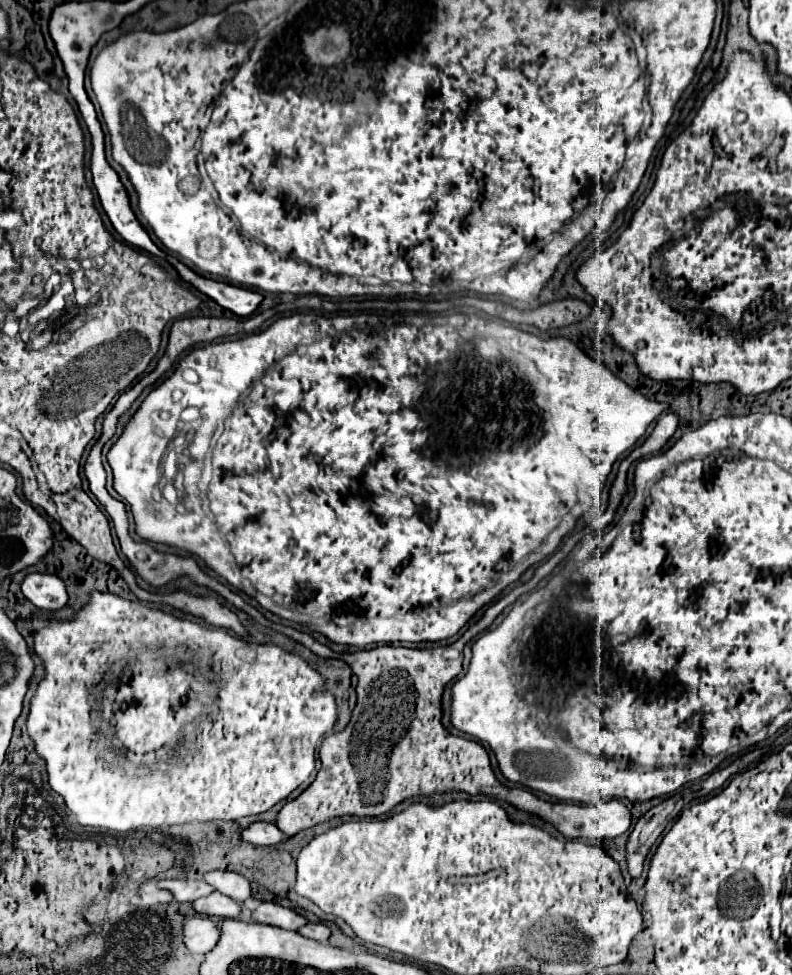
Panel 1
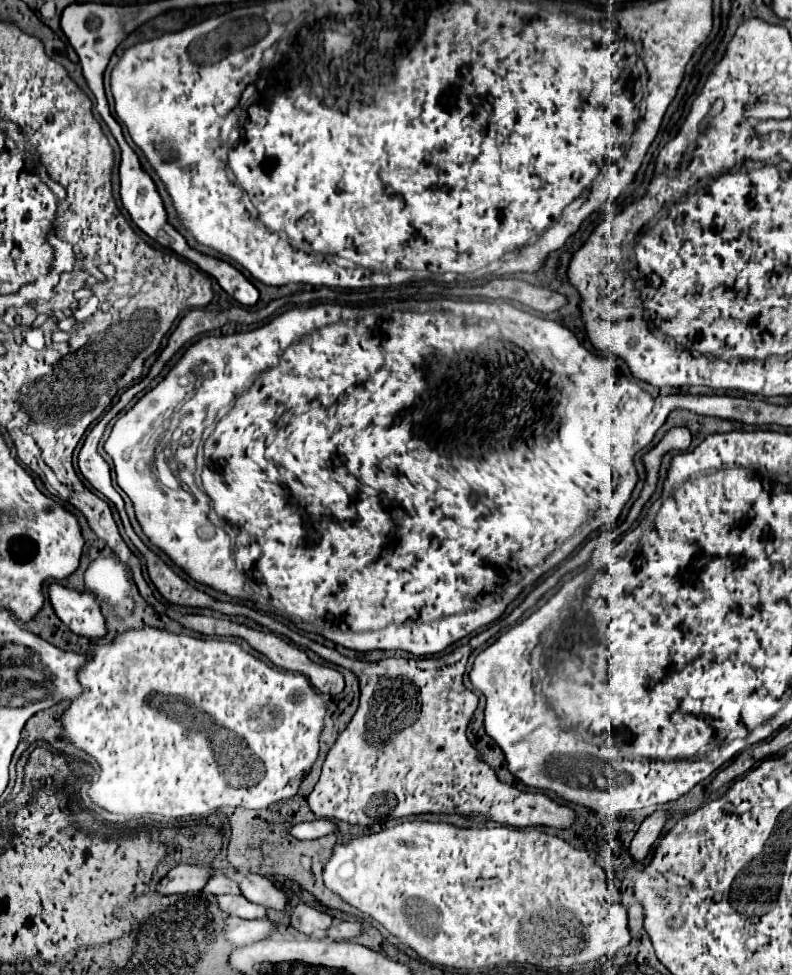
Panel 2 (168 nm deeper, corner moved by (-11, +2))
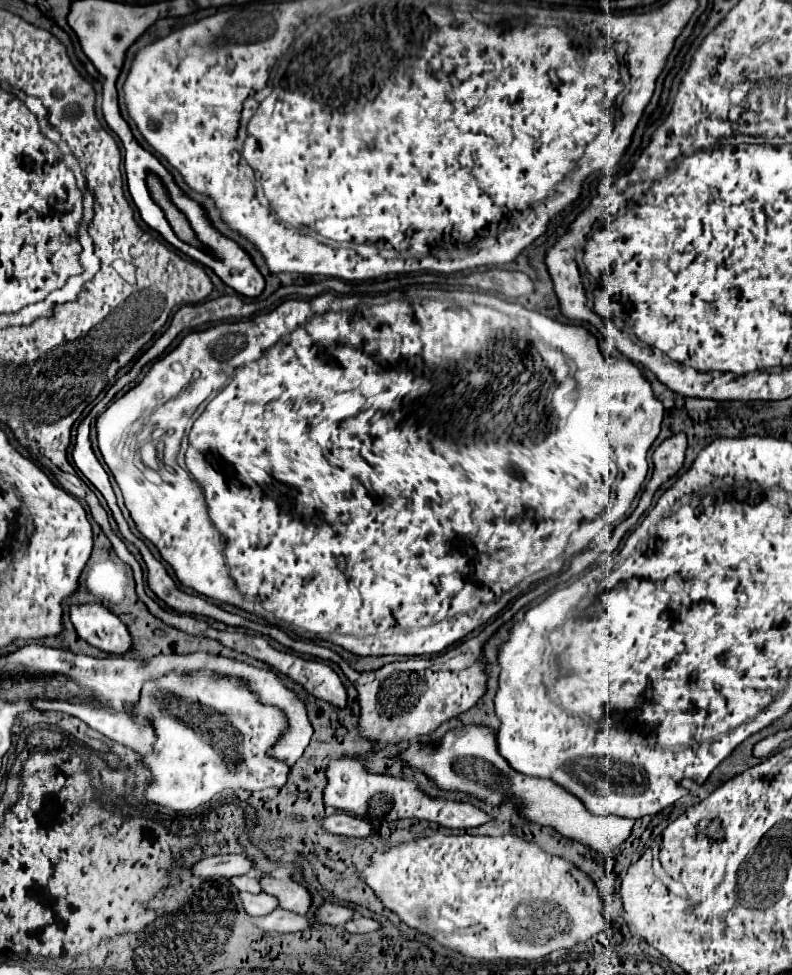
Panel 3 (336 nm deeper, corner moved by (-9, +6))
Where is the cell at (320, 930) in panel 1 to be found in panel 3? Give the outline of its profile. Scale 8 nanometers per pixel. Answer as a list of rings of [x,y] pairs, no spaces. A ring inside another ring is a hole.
[[[354,917],[354,919],[350,919],[344,927],[346,927],[346,931],[350,931],[350,933],[368,933],[368,931],[380,929],[382,925],[380,925],[378,921],[374,921],[374,919],[368,919],[368,917]]]

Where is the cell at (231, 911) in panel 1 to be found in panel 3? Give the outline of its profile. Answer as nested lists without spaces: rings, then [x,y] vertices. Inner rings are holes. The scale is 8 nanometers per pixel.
[[[240,893],[240,899],[244,903],[244,909],[252,917],[264,917],[270,915],[278,907],[278,899],[268,893]]]

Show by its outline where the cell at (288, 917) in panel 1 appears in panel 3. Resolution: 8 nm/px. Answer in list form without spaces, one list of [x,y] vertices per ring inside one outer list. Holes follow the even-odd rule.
[[[326,903],[316,913],[318,921],[326,925],[344,925],[346,921],[352,919],[352,915],[354,915],[354,909],[346,905],[336,905],[336,903]]]

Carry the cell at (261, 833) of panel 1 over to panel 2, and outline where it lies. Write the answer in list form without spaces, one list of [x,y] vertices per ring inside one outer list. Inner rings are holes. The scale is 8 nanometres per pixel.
[[[324,819],[310,821],[310,823],[296,823],[296,825],[286,829],[286,833],[296,837],[296,839],[318,839],[318,837],[324,837],[332,831],[334,831],[334,825],[330,821],[324,821]]]

